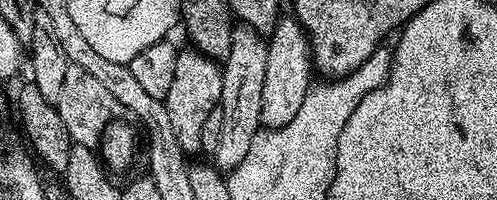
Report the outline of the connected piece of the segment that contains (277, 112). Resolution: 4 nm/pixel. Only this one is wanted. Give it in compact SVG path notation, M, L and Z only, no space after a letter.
M281 17L276 20L276 27L266 39L268 56L266 57L266 85L262 85L261 124L265 128L275 129L290 125L306 101L308 88L313 86L314 60L312 46L304 27L294 17Z

